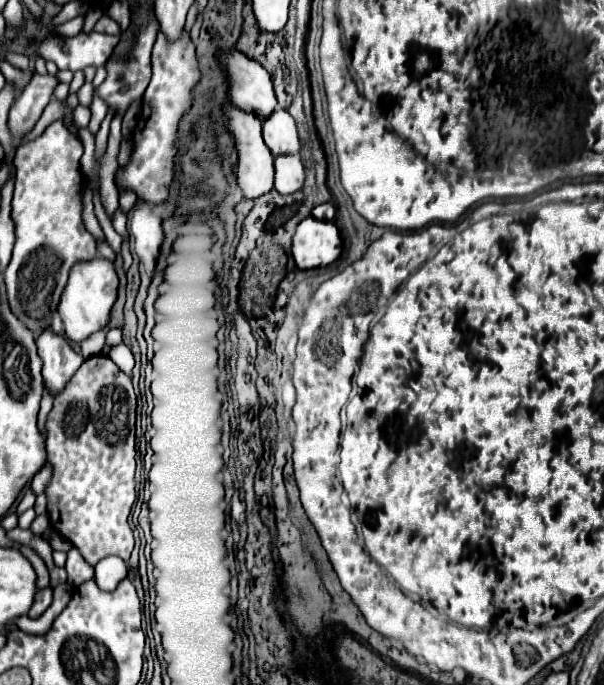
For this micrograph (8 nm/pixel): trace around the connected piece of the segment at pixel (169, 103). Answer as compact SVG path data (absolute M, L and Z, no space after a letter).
M159 32L153 46L153 78L143 96L143 110L135 126L135 150L133 158L125 170L117 170L115 182L123 188L131 188L137 198L159 204L167 198L167 186L173 178L173 156L175 156L175 138L177 122L191 104L191 88L199 80L199 68L195 58L195 46L183 32L181 40L169 44Z

